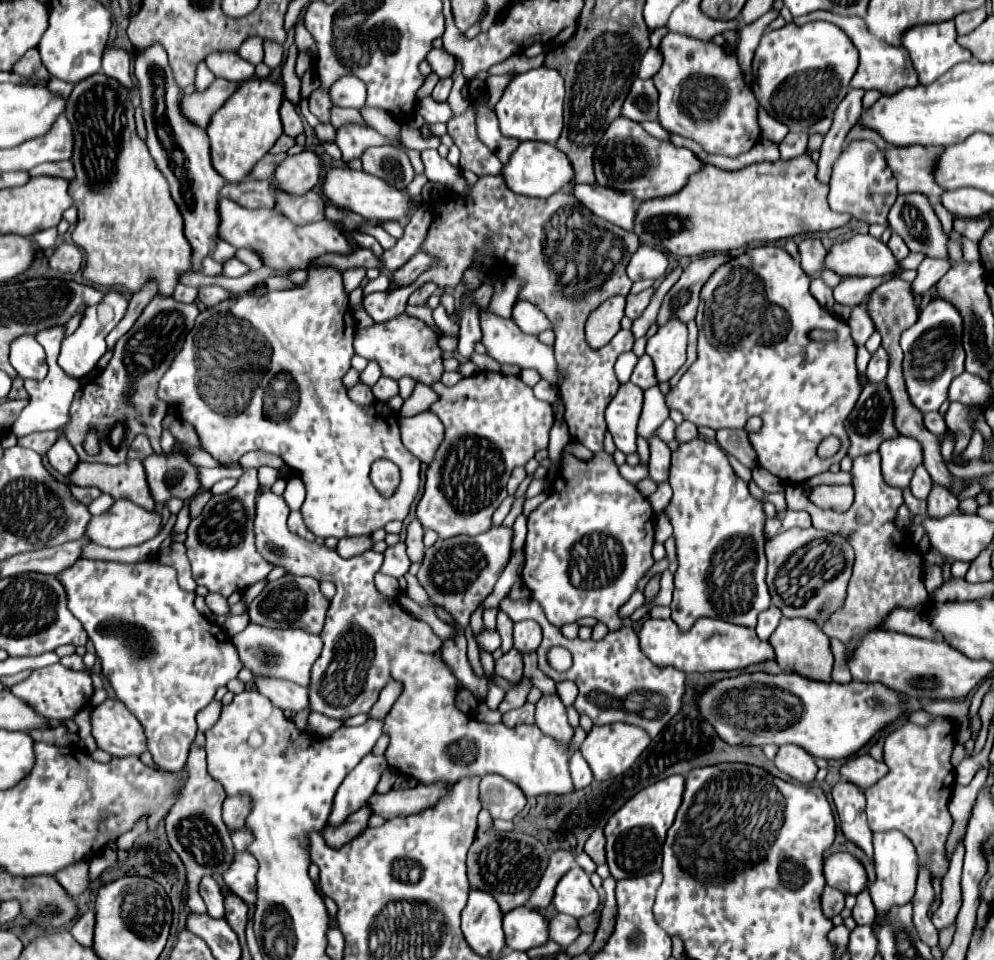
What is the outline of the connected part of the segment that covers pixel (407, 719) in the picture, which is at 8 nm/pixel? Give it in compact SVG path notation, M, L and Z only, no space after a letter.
M404 647L392 663L392 677L404 685L402 695L384 719L384 733L390 735L386 759L398 775L414 777L420 783L454 783L466 775L498 773L516 783L526 797L576 791L568 771L566 747L544 735L536 725L518 725L514 729L502 723L486 725L456 709L454 699L460 683L438 655Z

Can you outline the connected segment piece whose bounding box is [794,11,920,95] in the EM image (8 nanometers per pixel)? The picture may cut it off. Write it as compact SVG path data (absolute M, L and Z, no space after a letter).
M814 11L814 13L804 15L804 17L794 17L796 25L806 25L810 21L828 21L828 23L834 23L856 45L856 49L860 53L860 65L858 65L856 75L852 77L850 87L858 87L858 89L866 89L866 91L868 89L878 89L882 95L892 95L892 93L898 93L904 87L916 87L916 85L920 85L916 69L914 69L914 65L910 61L908 51L904 47L894 47L894 45L890 45L890 43L886 43L882 39L876 39L866 29L866 23L864 23L862 17L840 17L840 15L834 15L834 13L828 13L828 11Z

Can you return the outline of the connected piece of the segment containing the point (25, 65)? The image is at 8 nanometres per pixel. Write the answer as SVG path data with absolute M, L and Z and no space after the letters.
M30 49L14 67L12 67L14 73L18 75L24 75L24 77L40 77L36 83L30 83L30 85L36 85L36 87L44 87L46 85L46 79L48 77L48 71L46 67L42 65L40 61L40 55L36 49Z

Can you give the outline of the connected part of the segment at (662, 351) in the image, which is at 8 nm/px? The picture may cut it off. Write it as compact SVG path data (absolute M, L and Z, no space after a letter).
M668 319L658 327L656 335L648 339L646 353L652 357L658 381L668 381L686 361L686 323L680 319Z

